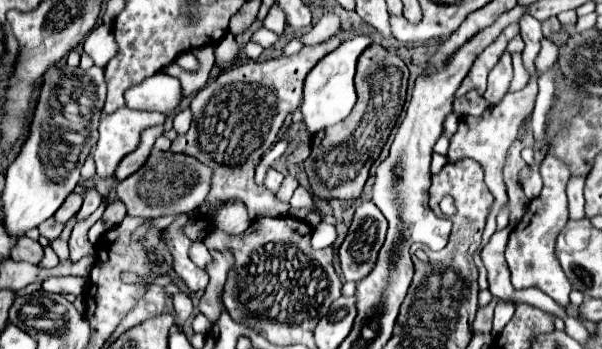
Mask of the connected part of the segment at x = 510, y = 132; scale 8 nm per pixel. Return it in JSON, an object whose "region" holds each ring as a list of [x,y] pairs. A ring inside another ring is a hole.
{"region":[[[531,79],[523,91],[509,93],[499,105],[489,107],[483,117],[463,117],[459,121],[457,133],[451,137],[451,147],[449,147],[449,153],[447,153],[449,161],[459,161],[459,159],[471,157],[477,163],[481,163],[481,167],[485,171],[485,183],[487,183],[489,191],[495,197],[495,201],[493,201],[493,215],[487,217],[487,225],[485,225],[485,233],[483,233],[483,245],[489,241],[489,237],[497,229],[497,225],[495,225],[497,211],[501,209],[501,205],[507,203],[507,193],[505,193],[505,183],[503,183],[503,167],[505,167],[507,151],[509,151],[511,143],[517,139],[521,121],[525,119],[527,113],[533,111],[535,95],[537,95],[537,79]]]}

